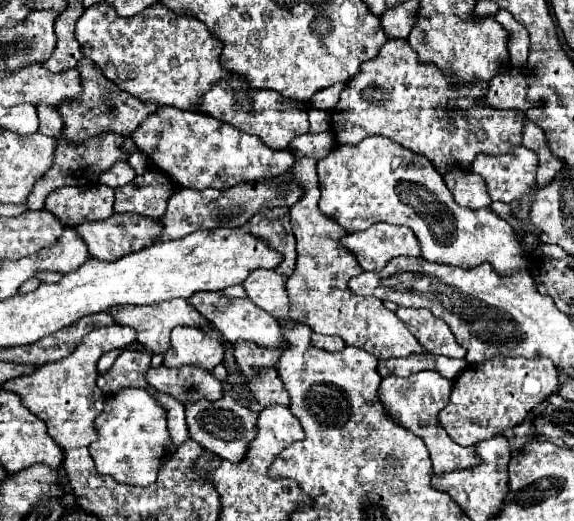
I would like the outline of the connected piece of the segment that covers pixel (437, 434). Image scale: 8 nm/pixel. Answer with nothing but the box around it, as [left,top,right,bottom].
[379,370,477,474]

